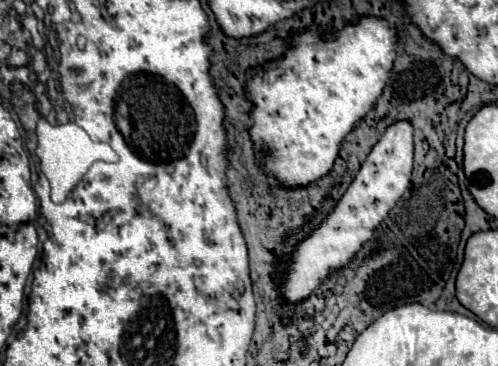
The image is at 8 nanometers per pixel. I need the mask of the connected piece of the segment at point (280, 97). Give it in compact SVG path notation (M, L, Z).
M360 18L338 32L332 42L324 42L318 34L314 34L314 26L310 26L304 34L294 38L290 52L270 66L276 68L276 76L270 78L270 82L262 78L262 74L254 74L248 84L248 98L256 106L252 112L252 136L256 136L256 148L260 148L260 144L268 144L268 148L276 152L276 172L280 172L288 184L308 184L332 168L332 160L336 160L336 152L340 150L340 140L344 140L344 136L352 130L352 124L356 124L356 120L372 108L376 96L384 90L388 68L392 68L392 56L396 56L394 46L396 32L382 18Z

